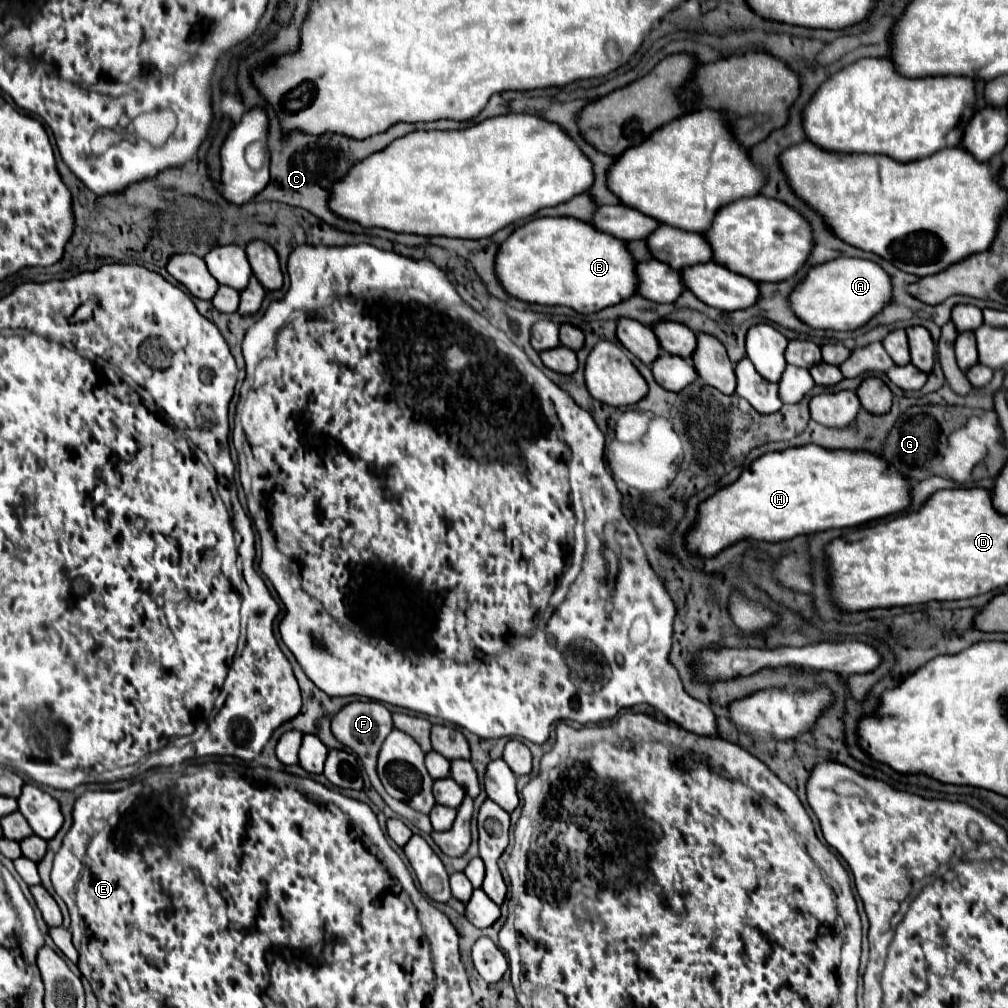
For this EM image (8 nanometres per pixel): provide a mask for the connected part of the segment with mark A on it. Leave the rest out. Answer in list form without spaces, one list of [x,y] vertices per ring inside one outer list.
[[[838,257],[822,265],[814,265],[806,277],[788,295],[792,313],[812,329],[854,331],[868,323],[892,299],[892,285],[886,271],[868,261],[854,257]]]

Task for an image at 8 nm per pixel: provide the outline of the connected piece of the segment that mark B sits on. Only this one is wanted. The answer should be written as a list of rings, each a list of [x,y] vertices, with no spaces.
[[[542,217],[518,227],[498,249],[494,273],[504,291],[532,305],[562,305],[592,315],[636,293],[636,263],[626,243],[572,217]]]

